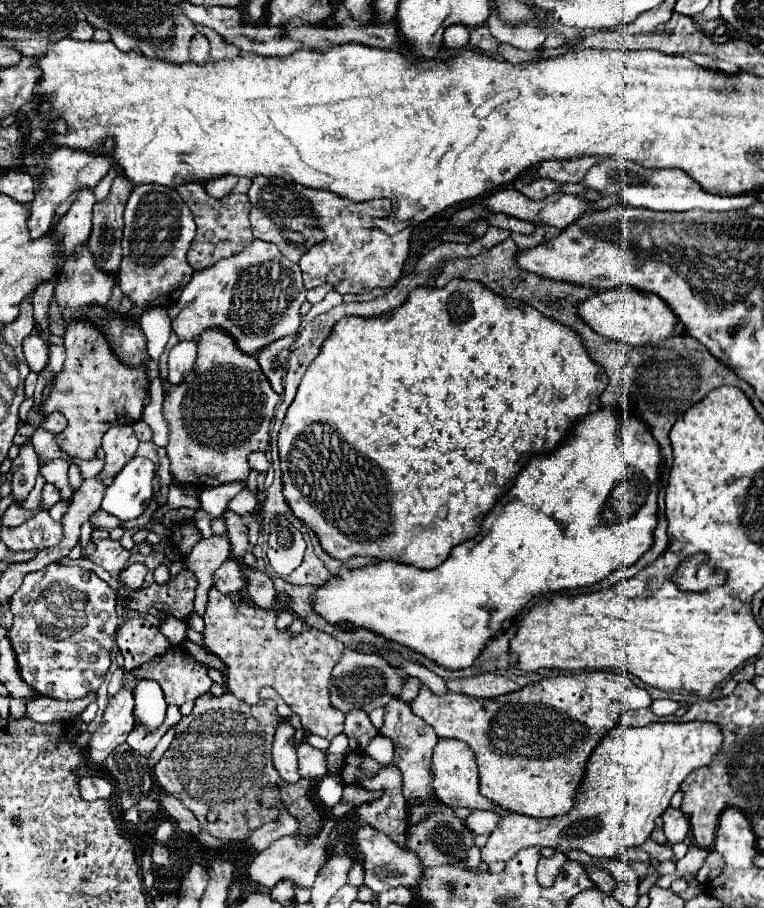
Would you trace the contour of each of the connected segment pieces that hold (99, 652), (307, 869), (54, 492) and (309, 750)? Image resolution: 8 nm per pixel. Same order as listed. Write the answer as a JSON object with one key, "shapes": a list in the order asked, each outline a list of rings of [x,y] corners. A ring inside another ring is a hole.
{"shapes":[[[[51,563],[41,571],[29,573],[23,585],[11,597],[13,627],[9,629],[9,639],[17,655],[23,681],[41,695],[63,701],[75,701],[85,697],[89,691],[99,689],[111,665],[111,647],[117,627],[115,605],[115,591],[95,573],[81,567]],[[53,583],[65,583],[65,587],[73,587],[73,591],[81,591],[81,595],[85,595],[85,615],[89,615],[89,623],[85,623],[85,627],[81,627],[73,639],[49,639],[49,635],[37,627],[37,619],[33,619],[33,603],[37,603],[37,599],[41,599],[41,591],[49,591]]],[[[327,819],[324,823],[324,827],[321,830],[321,837],[313,839],[313,841],[301,841],[297,837],[281,837],[277,841],[273,841],[265,851],[257,853],[249,867],[247,867],[247,875],[253,883],[257,885],[263,885],[267,889],[273,889],[277,881],[283,881],[283,879],[291,879],[295,881],[299,887],[303,889],[311,889],[313,883],[315,883],[315,877],[317,877],[317,871],[321,869],[321,865],[325,863],[327,859],[327,847],[325,847],[330,837],[335,833],[336,822],[334,819]]],[[[46,483],[41,494],[41,509],[49,510],[60,500],[59,490],[51,483]]],[[[301,743],[297,747],[299,755],[299,773],[305,779],[321,779],[327,775],[327,765],[325,765],[325,753],[321,749],[311,747],[309,743]]]]}

